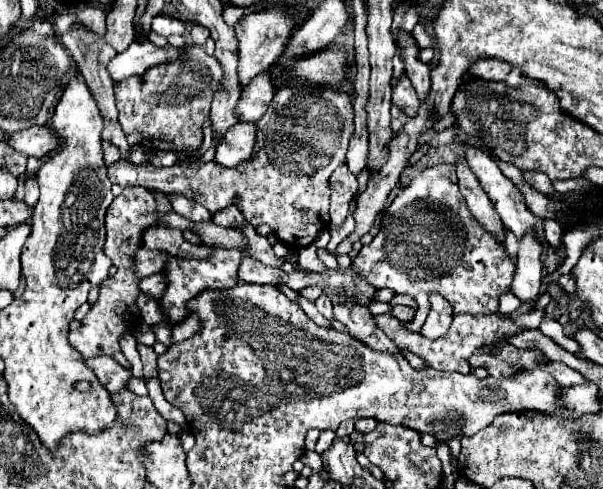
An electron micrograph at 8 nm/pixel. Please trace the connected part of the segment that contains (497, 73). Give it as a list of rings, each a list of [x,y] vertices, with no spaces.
[[[484,59],[484,61],[476,61],[468,69],[468,75],[482,81],[504,81],[510,69],[512,67],[508,67],[508,63],[502,63],[498,59]]]

